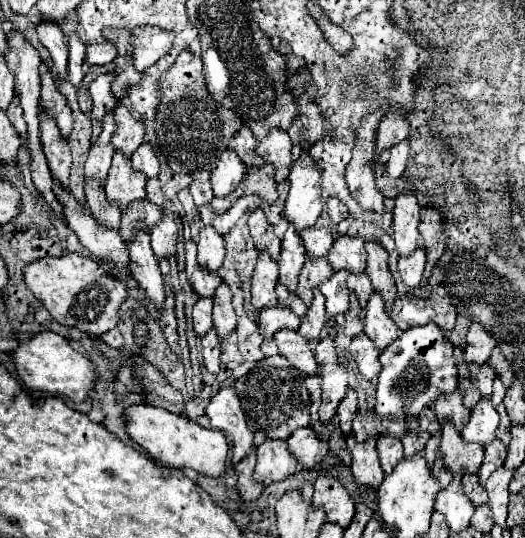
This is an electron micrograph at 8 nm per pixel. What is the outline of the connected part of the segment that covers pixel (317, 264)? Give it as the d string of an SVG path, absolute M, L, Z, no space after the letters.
M307 260L301 274L299 274L299 288L297 288L297 296L311 306L313 302L313 290L317 286L321 286L325 280L329 280L333 276L331 266L325 260Z

